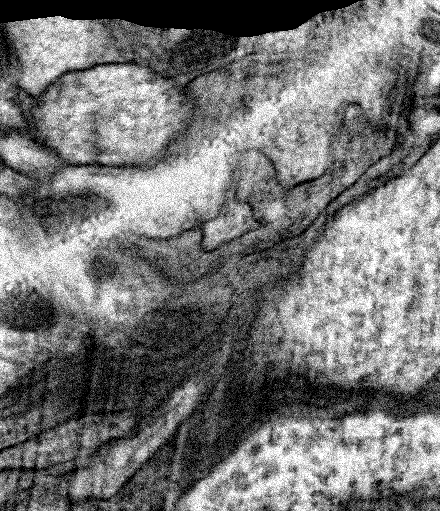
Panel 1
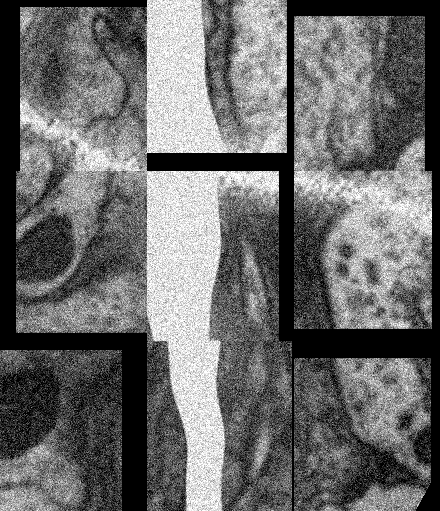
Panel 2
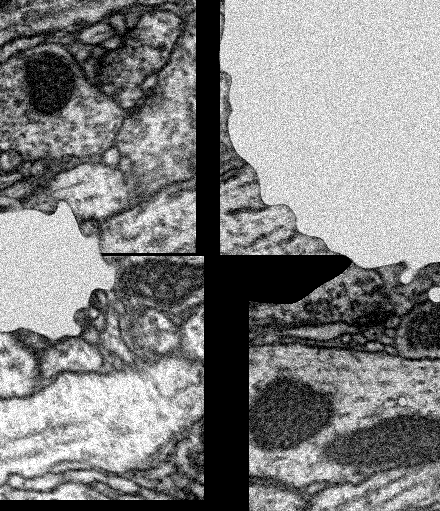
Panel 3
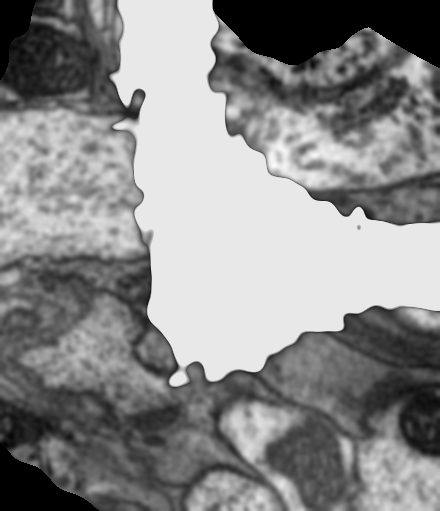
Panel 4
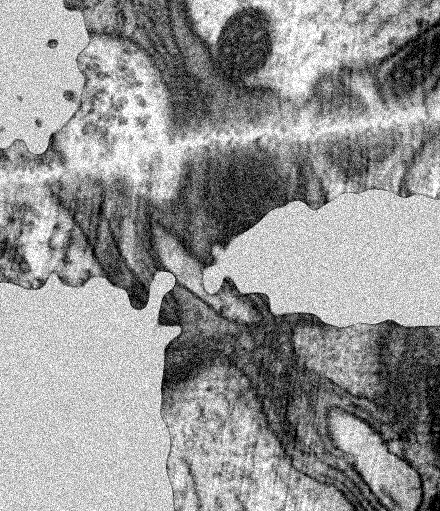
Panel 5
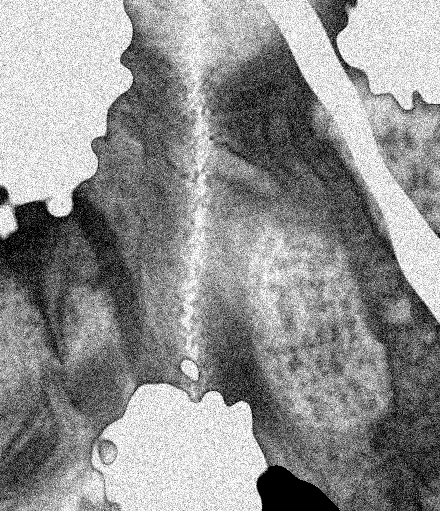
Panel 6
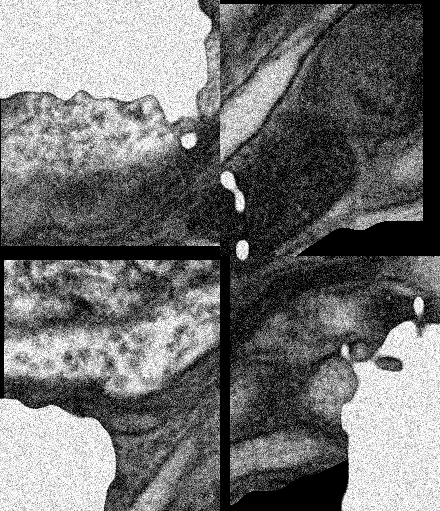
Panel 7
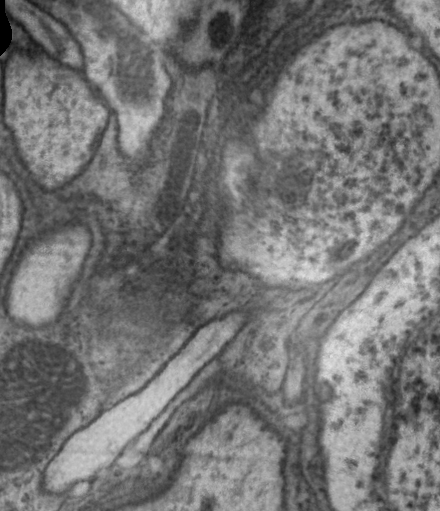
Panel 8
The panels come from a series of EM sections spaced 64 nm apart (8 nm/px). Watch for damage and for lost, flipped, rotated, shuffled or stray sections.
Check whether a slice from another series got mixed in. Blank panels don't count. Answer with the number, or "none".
3

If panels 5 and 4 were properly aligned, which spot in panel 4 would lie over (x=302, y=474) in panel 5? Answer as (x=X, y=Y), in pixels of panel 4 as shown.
(x=20, y=259)

